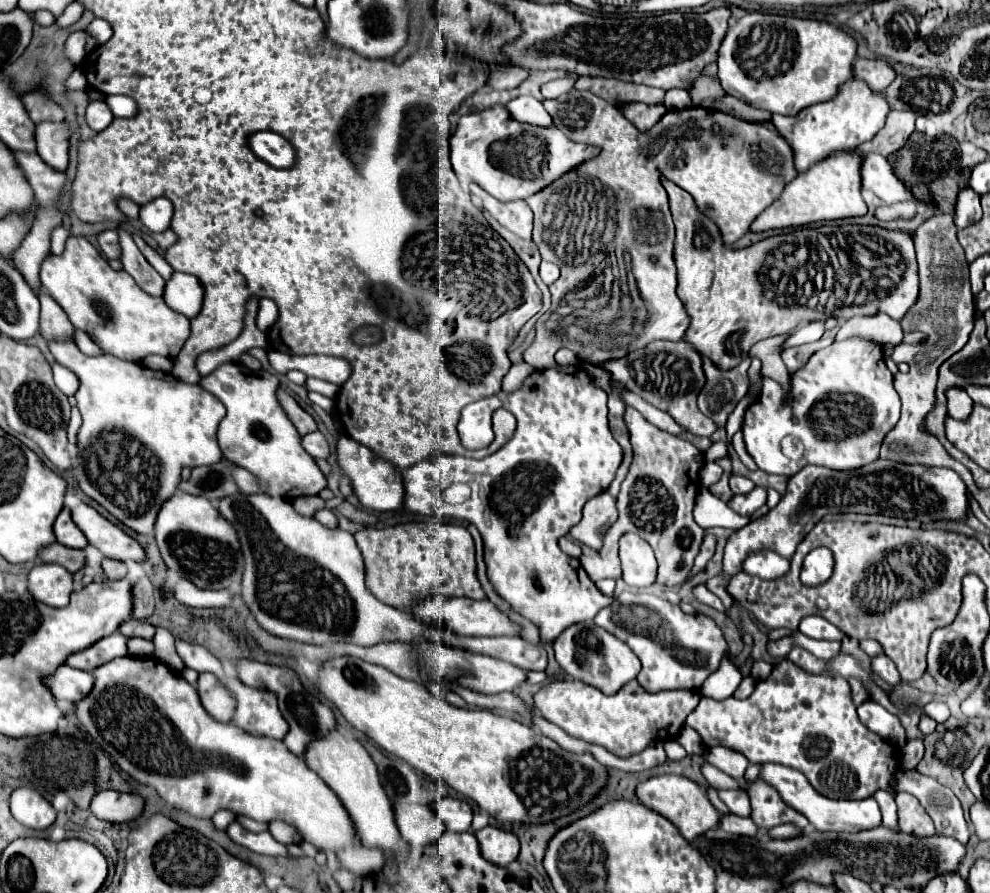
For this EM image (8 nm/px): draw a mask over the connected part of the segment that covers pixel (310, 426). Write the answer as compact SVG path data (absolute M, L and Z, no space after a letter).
M279 390L279 402L281 402L281 406L285 408L285 412L289 414L291 422L295 422L295 428L299 430L301 436L317 430L317 422L311 418L311 414L307 414L307 412L295 402L293 396L289 396L287 392Z

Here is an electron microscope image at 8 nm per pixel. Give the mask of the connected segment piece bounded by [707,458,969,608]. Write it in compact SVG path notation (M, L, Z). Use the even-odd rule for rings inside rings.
M877 460L869 466L863 466L859 470L849 470L849 472L837 472L837 470L829 470L829 468L821 468L821 466L805 466L799 474L791 476L789 486L787 486L787 494L781 498L781 502L769 510L765 516L753 520L751 524L747 524L745 528L737 530L727 546L725 546L725 558L723 558L723 574L715 576L707 582L709 590L713 594L717 594L721 598L721 602L727 608L735 606L733 596L727 592L727 582L743 572L743 562L751 552L761 552L767 548L775 548L777 554L781 554L783 558L791 560L799 542L811 532L811 528L825 516L825 514L837 514L837 512L859 512L859 514L885 514L885 516L897 516L897 518L907 518L907 520L915 520L919 518L919 522L937 522L937 520L965 520L967 518L967 510L969 510L969 496L967 496L967 488L963 484L963 480L959 478L957 472L949 470L949 468L929 468L929 466L907 466L907 464L899 464L899 462L891 462L891 460Z

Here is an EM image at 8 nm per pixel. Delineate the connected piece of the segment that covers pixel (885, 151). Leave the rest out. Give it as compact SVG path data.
M891 110L887 116L887 124L873 136L873 140L861 146L863 152L875 152L881 156L889 156L905 146L909 134L915 130L917 114L913 110Z

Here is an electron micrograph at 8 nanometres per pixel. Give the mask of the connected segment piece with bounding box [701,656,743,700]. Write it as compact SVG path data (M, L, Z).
M725 656L725 660L721 662L721 668L717 668L713 674L709 674L707 682L701 686L701 694L711 696L713 700L729 698L729 696L733 696L733 692L741 684L741 680L743 680L741 670L733 664L731 656Z

